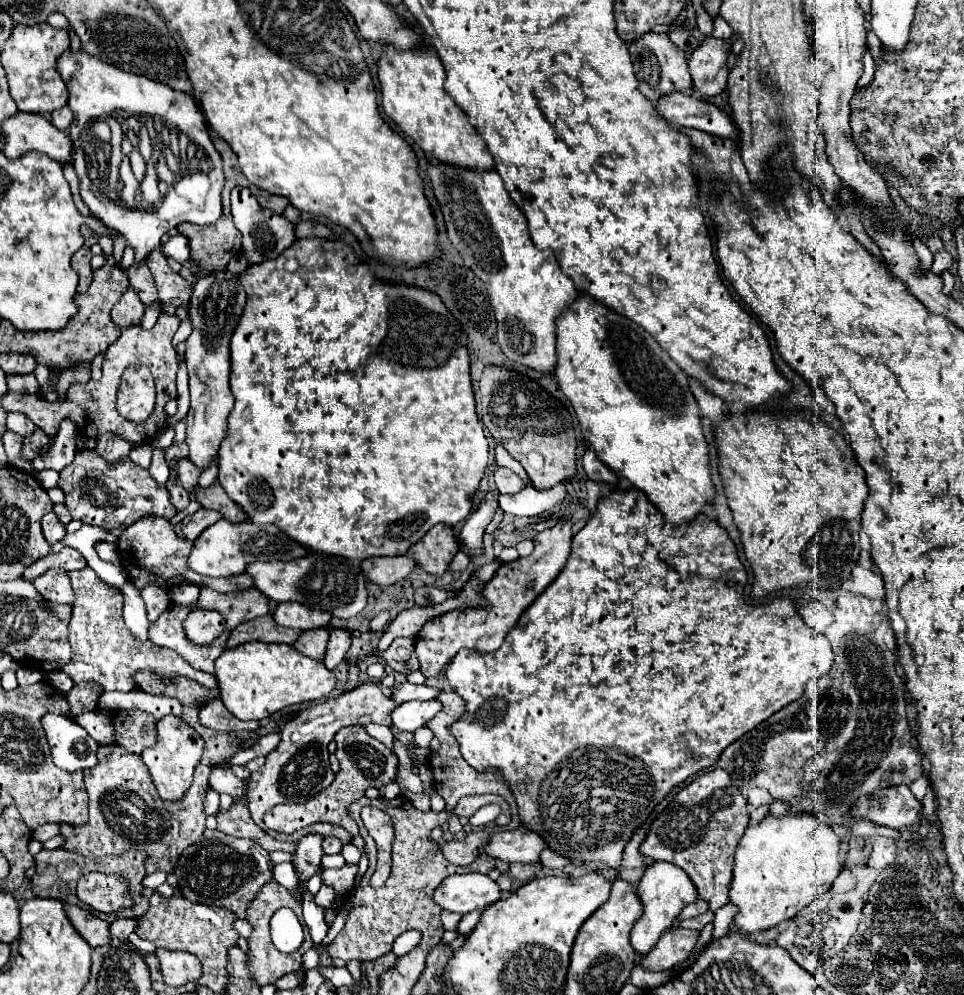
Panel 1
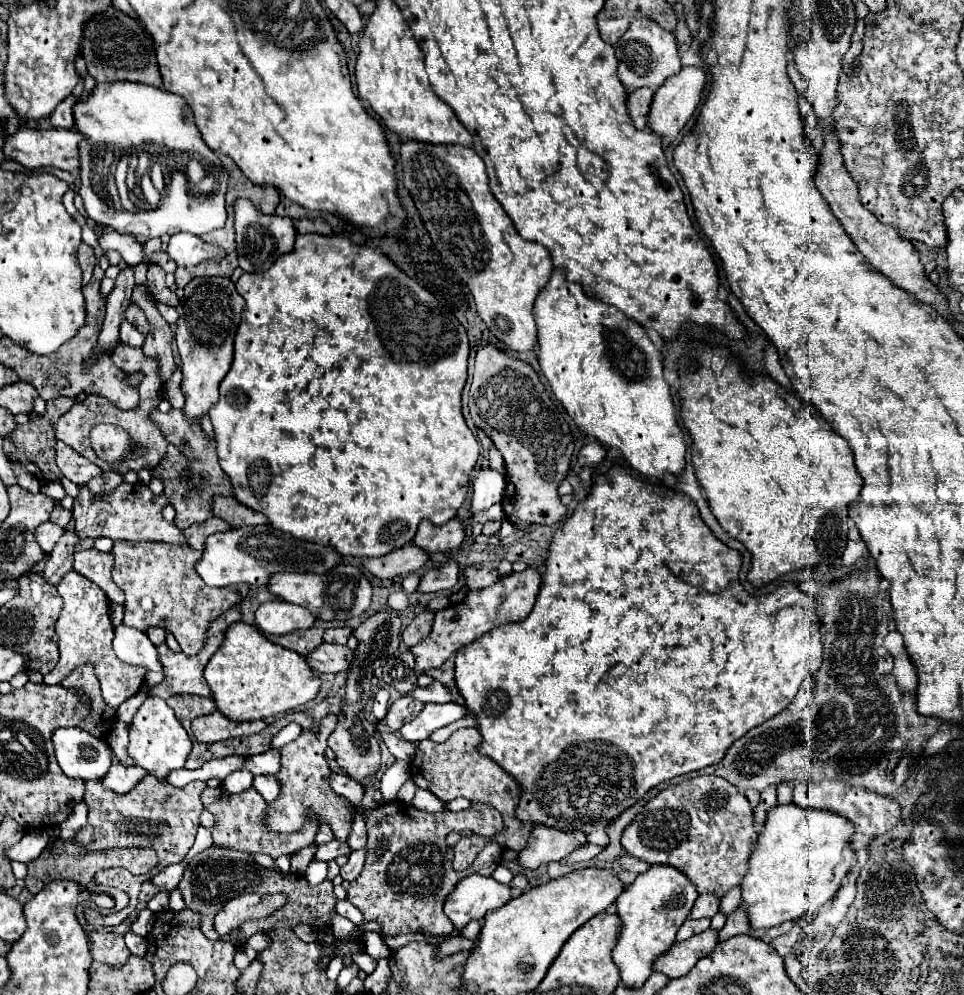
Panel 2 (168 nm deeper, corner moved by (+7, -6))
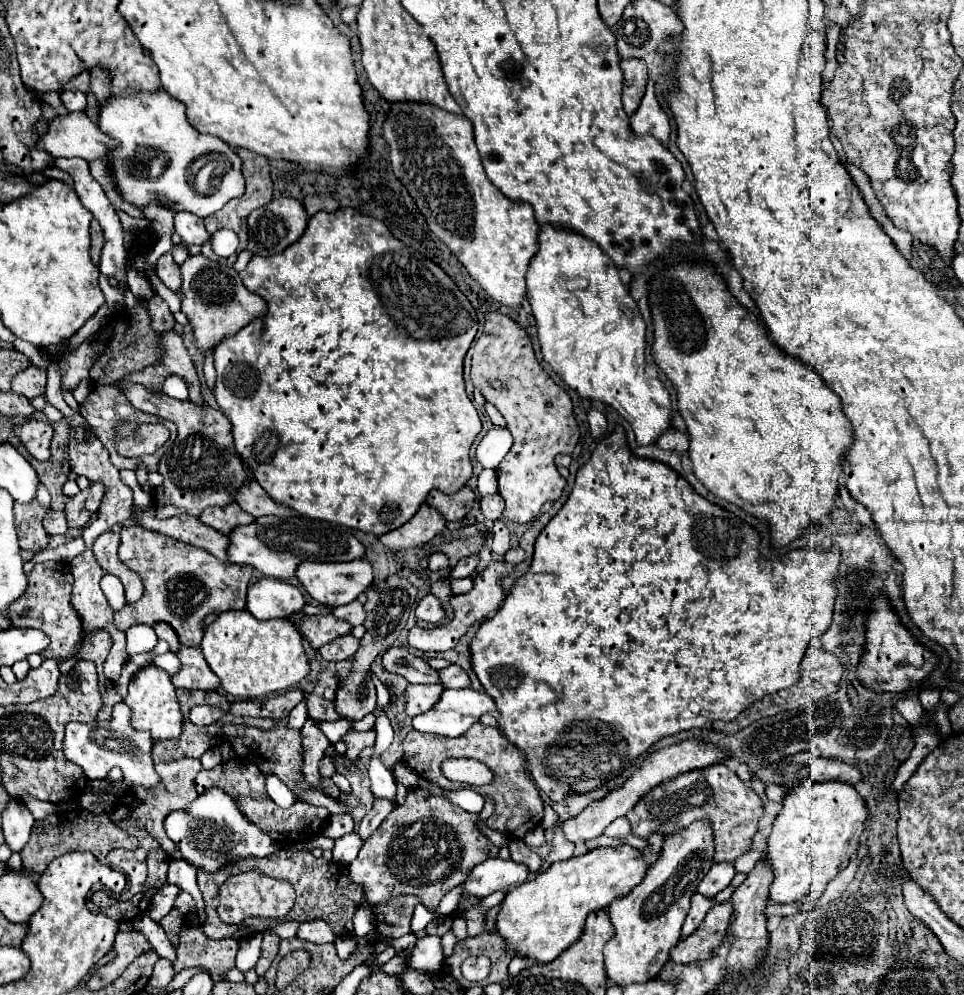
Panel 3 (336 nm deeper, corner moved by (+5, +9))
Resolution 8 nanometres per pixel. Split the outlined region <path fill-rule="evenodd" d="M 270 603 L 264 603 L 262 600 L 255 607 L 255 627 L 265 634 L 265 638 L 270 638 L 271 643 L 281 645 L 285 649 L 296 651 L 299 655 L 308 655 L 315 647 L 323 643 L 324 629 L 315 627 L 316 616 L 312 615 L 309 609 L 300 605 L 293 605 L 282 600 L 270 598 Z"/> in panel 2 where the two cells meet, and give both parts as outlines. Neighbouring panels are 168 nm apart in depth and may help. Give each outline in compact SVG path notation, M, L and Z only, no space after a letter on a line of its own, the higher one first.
M262 600L261 604L255 607L254 626L263 634L281 636L314 626L316 616L312 615L309 609L282 600L269 600L270 603Z
M313 626L310 629L287 633L287 635L265 634L265 638L270 638L271 643L275 643L275 645L281 645L285 649L296 651L299 655L305 656L323 643L324 632L324 629Z

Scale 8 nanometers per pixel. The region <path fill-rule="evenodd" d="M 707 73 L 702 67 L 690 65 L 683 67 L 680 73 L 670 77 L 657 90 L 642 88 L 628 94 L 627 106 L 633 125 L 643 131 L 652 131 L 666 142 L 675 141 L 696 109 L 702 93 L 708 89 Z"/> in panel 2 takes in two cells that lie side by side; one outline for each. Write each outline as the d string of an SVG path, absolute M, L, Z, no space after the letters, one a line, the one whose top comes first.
M694 65L683 67L680 73L670 77L655 90L652 106L650 106L649 131L658 134L666 142L675 141L680 130L693 117L694 111L700 104L702 93L708 87L707 73L702 67Z
M642 88L628 94L627 106L633 125L643 131L649 131L650 106L655 90Z

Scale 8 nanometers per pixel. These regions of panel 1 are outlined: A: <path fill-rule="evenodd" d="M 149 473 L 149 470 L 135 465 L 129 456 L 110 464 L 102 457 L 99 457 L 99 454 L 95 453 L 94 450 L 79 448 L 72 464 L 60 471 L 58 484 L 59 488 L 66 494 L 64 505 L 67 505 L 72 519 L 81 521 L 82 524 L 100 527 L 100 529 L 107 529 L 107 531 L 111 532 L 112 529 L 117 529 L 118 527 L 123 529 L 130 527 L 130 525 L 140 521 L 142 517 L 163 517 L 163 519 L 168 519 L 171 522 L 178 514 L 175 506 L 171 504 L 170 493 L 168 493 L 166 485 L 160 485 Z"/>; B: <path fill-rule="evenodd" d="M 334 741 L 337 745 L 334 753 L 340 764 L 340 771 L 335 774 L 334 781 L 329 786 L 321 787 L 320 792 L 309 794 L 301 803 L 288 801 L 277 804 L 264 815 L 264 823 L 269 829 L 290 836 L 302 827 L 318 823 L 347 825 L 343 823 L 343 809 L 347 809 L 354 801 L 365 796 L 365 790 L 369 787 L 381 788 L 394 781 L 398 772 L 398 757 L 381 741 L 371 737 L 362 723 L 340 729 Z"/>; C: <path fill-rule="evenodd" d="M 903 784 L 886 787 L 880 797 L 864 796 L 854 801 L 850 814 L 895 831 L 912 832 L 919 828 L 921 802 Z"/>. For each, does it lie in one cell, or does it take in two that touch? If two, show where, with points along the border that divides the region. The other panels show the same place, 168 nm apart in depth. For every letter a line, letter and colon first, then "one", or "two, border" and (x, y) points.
A: one
B: one
C: one

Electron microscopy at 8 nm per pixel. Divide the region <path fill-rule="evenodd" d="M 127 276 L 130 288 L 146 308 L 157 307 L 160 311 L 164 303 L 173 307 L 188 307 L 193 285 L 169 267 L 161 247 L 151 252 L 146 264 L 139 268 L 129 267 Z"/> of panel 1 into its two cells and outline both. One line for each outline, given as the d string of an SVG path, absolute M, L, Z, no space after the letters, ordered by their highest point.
M161 247L151 252L146 265L153 276L156 292L158 292L162 304L165 303L165 305L173 307L188 307L193 285L185 281L179 272L173 271L169 267L168 258Z
M146 264L139 268L129 267L127 276L130 288L137 293L139 300L146 305L146 308L157 307L159 311L163 309L162 301L159 300L158 292L156 292L153 276Z

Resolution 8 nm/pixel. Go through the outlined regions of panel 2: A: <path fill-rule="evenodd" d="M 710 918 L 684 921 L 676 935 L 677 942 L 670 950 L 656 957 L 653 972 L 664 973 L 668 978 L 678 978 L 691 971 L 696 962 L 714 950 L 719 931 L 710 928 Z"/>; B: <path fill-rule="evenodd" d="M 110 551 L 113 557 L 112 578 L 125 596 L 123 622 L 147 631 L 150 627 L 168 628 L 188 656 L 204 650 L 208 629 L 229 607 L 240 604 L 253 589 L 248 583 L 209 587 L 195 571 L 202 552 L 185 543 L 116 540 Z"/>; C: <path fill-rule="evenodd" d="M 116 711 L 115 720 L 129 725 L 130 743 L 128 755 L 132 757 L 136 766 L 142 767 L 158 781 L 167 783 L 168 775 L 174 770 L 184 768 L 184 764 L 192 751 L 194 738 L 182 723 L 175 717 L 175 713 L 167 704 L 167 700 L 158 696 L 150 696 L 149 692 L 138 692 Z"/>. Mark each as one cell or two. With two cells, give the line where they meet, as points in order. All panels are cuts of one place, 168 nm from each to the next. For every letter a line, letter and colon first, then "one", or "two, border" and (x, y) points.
A: two, border (709, 928), (693, 935), (677, 942)
B: one
C: two, border (149, 696), (141, 703), (129, 725)

